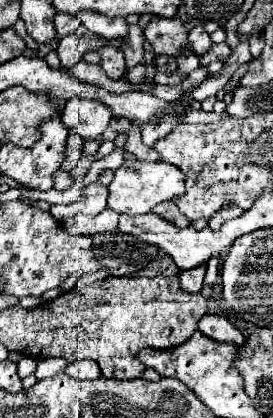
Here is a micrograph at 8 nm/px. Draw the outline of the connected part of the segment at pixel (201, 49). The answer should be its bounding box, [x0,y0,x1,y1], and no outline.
[189,25,211,55]

